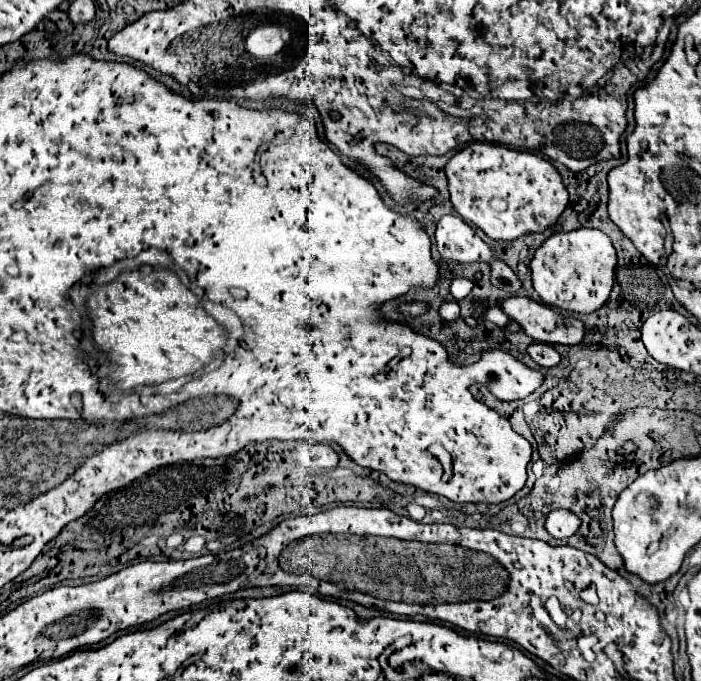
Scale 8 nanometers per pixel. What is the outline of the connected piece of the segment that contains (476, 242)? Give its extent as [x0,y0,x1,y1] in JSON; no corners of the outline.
[436,215,502,263]

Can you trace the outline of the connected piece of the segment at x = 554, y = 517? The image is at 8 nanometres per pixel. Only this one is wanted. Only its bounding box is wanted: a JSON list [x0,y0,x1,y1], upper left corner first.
[546,509,580,539]

